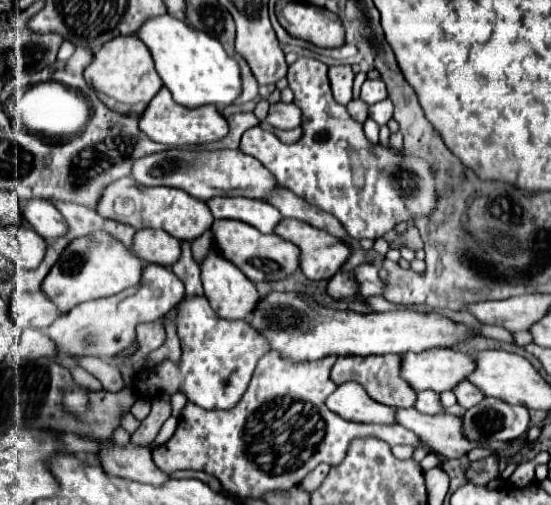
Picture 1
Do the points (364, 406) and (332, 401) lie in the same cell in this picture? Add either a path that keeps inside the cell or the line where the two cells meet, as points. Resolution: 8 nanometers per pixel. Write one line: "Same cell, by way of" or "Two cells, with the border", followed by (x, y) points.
Same cell, by way of (347, 404)

